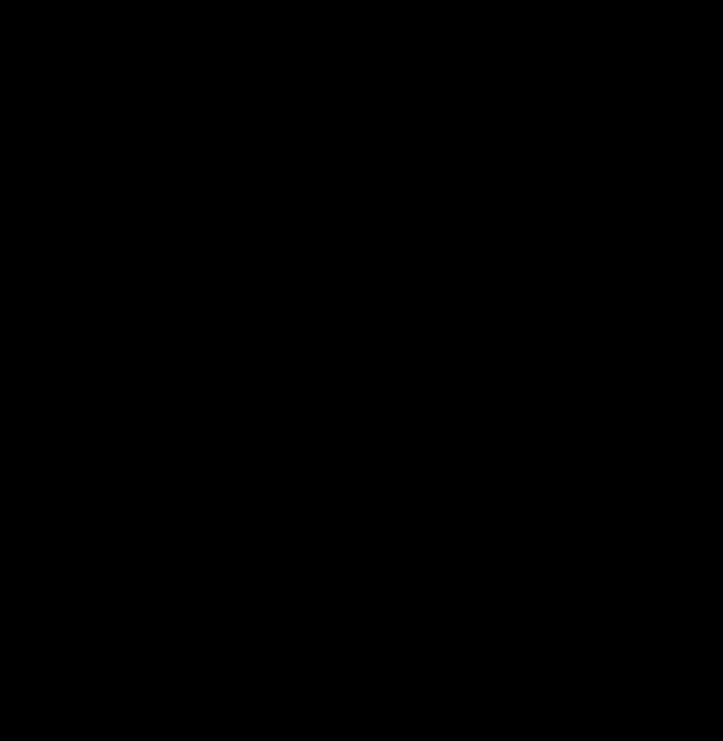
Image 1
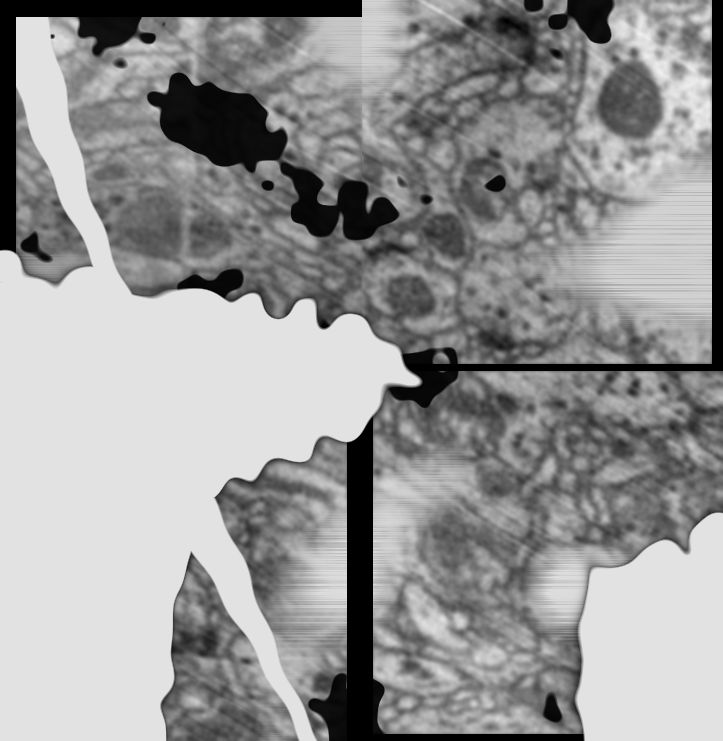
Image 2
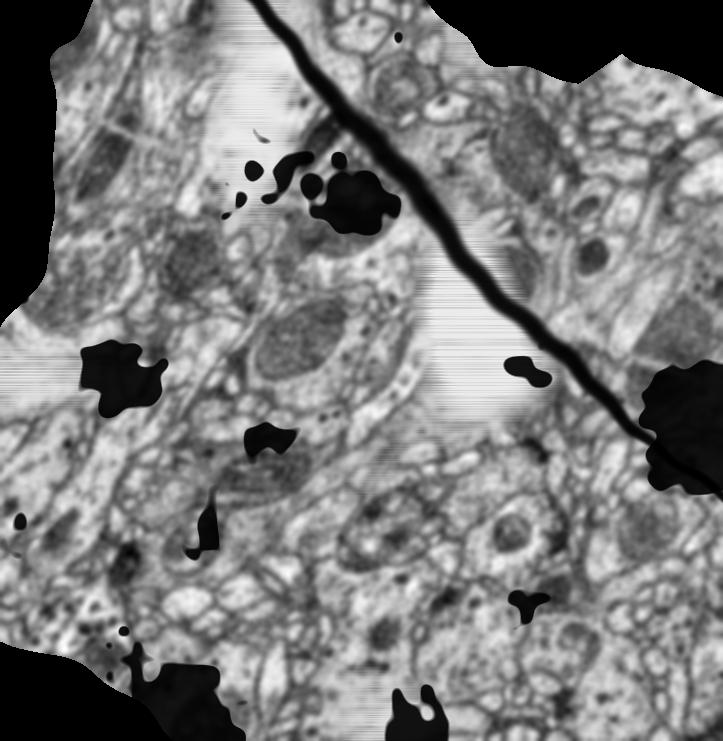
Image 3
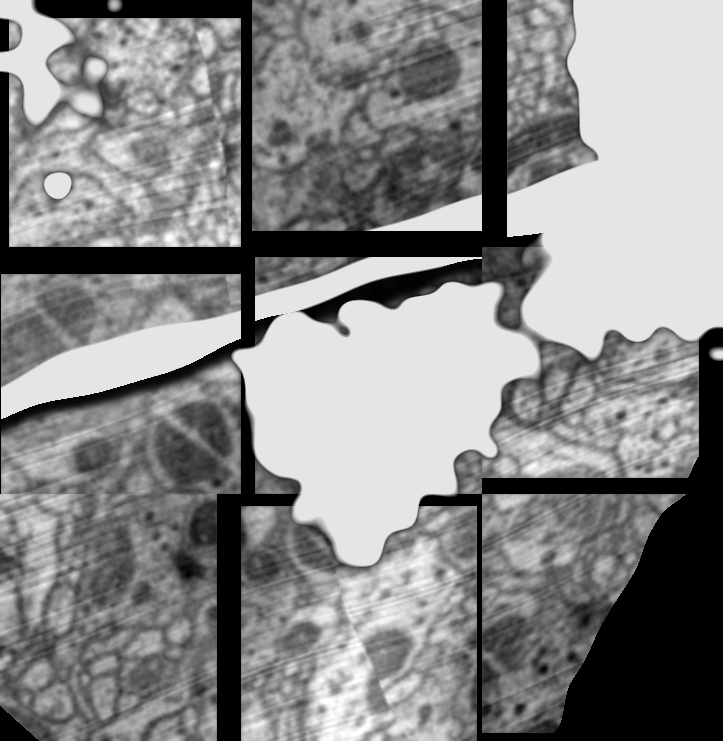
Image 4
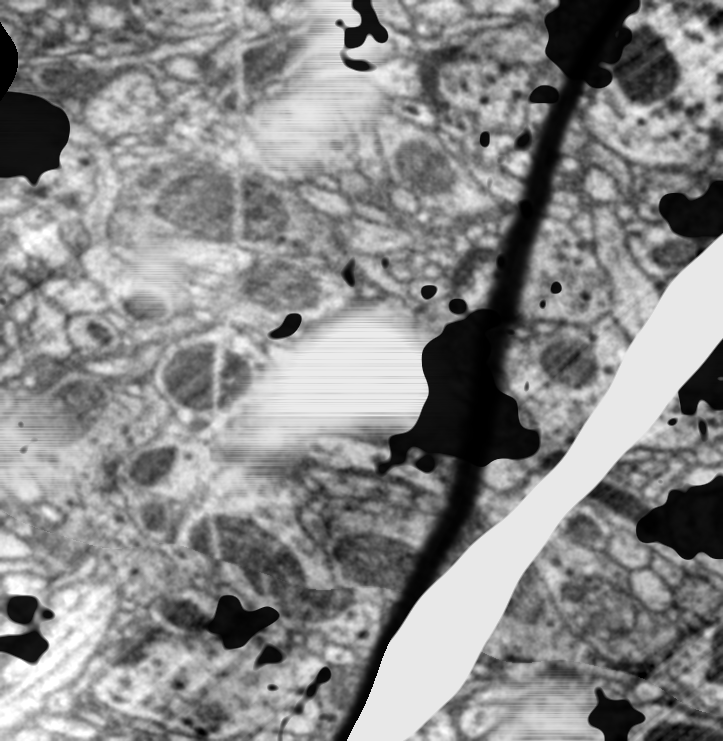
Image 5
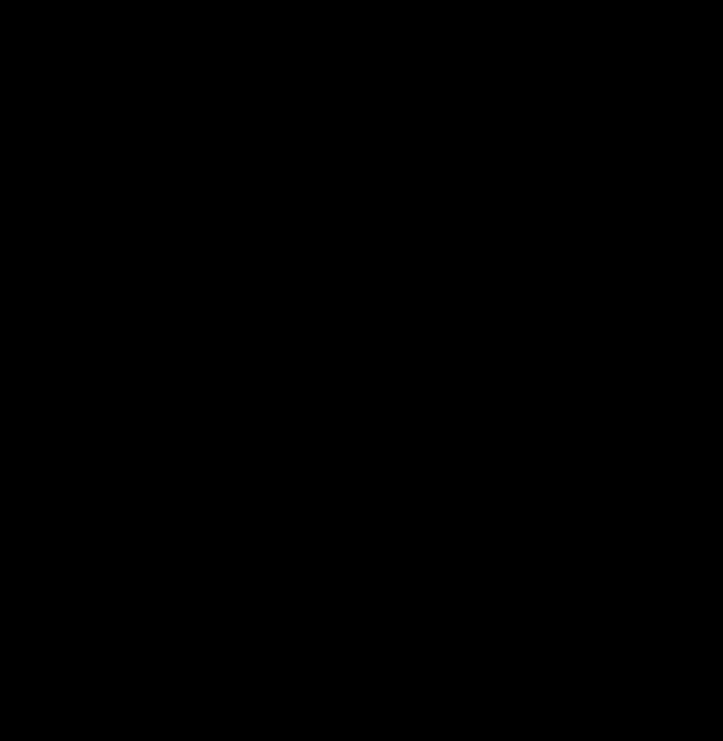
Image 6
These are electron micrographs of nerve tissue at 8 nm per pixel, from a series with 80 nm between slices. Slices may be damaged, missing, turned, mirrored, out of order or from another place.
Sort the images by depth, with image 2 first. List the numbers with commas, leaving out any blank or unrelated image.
2, 3, 5, 4

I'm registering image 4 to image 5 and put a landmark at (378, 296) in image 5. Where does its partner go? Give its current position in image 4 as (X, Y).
(204, 301)

